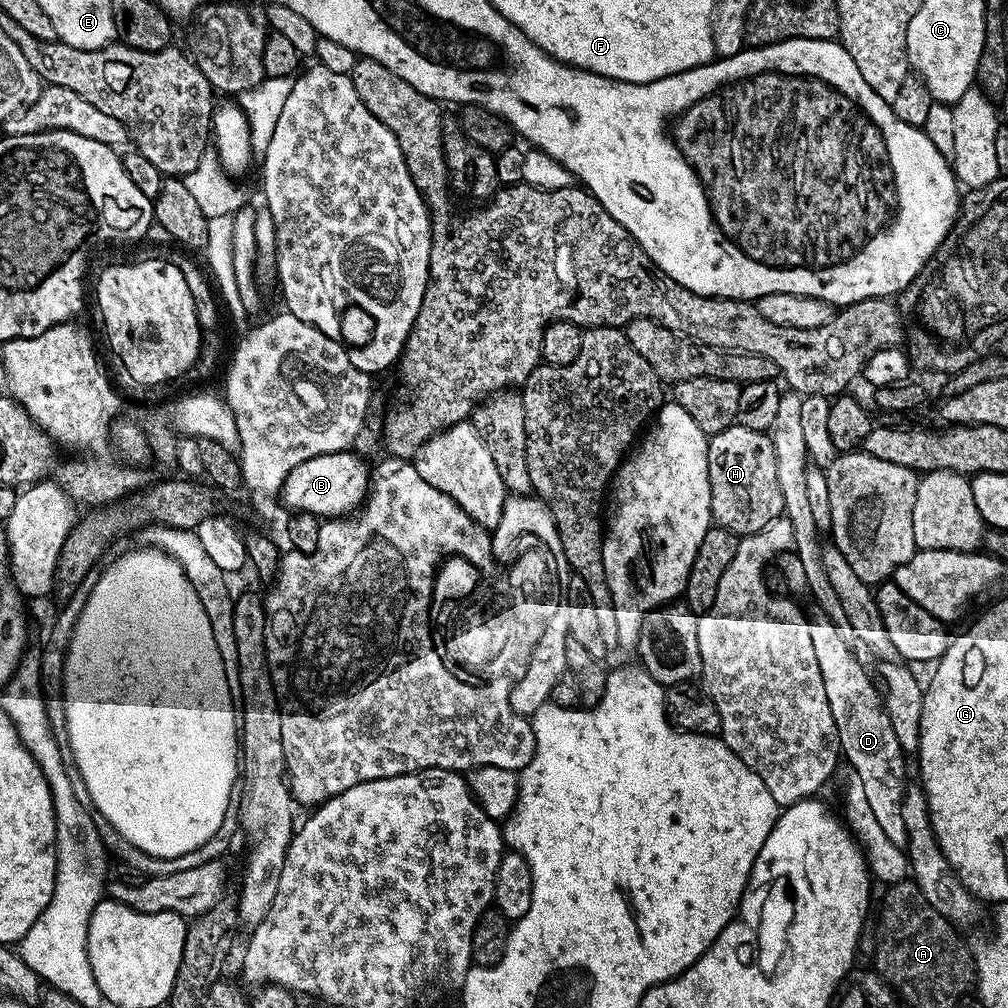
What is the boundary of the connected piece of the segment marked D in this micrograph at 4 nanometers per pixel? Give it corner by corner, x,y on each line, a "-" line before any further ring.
817,618
810,623
810,643
818,657
818,670
822,670
822,686
826,686
826,698
830,701
830,714
834,714
834,726
838,726
838,742
843,759
860,779
862,798
873,809
879,825
888,839
905,847
906,828
903,825
902,798
906,787
904,780
905,752
894,735
894,726
884,710
881,693
876,693
870,677
859,664
857,653
847,648
828,619

